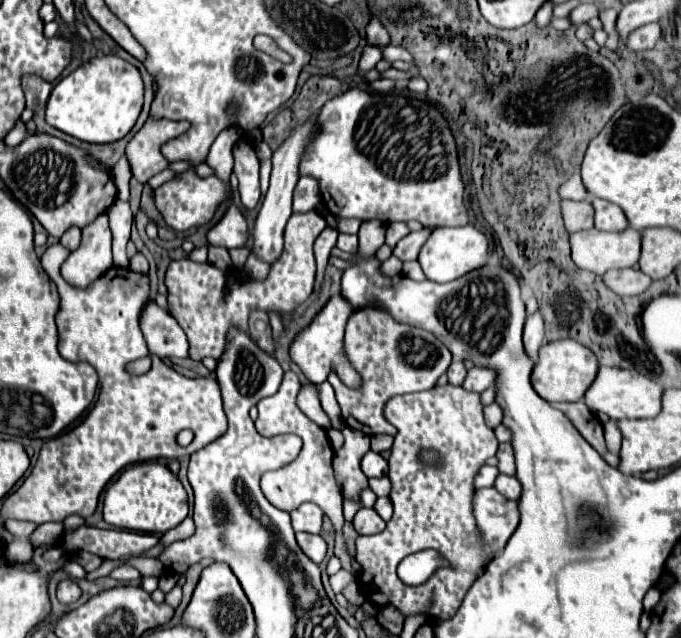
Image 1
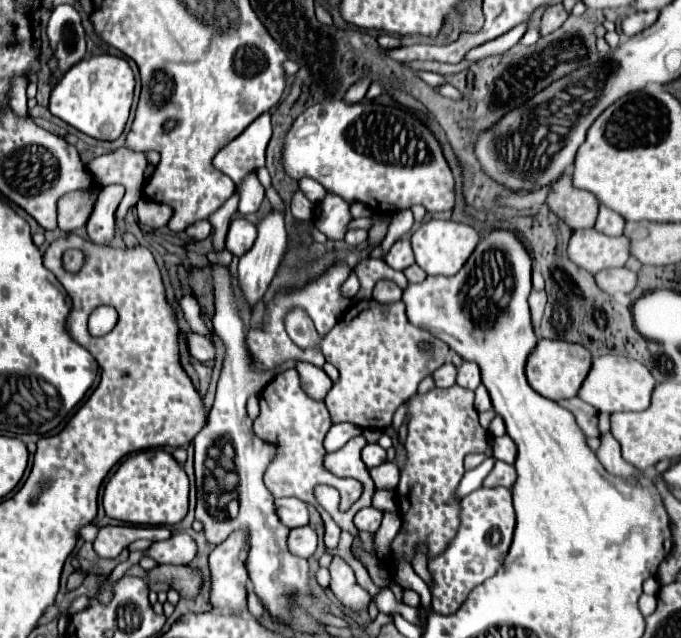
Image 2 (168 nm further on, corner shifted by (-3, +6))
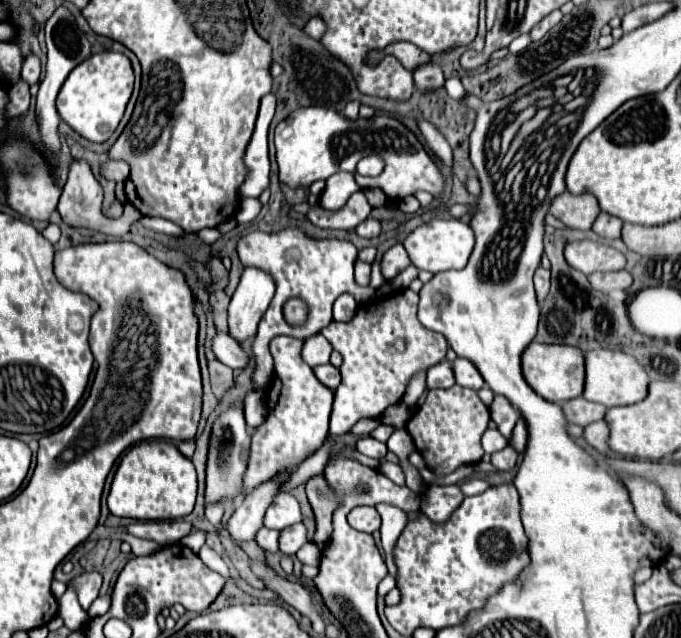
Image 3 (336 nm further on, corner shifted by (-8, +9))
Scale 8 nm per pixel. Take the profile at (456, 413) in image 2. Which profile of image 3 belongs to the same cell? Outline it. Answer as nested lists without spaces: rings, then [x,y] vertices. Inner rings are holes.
[[[454,385],[452,389],[430,389],[422,407],[408,421],[406,429],[412,435],[426,467],[436,477],[444,477],[454,473],[464,463],[478,463],[482,459],[484,449],[480,445],[480,439],[488,427],[488,421],[488,407],[480,401],[476,391]]]

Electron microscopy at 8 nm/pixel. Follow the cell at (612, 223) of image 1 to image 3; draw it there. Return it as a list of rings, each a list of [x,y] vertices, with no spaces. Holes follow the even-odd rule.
[[[600,213],[598,219],[594,221],[594,227],[592,227],[592,231],[604,239],[618,239],[620,229],[622,229],[622,221],[612,215],[606,215],[606,213]]]

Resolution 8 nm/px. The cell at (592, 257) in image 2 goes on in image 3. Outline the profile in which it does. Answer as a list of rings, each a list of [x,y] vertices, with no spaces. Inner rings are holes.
[[[590,239],[568,243],[564,255],[570,267],[584,271],[584,275],[590,275],[594,271],[618,271],[626,265],[626,257],[618,249]]]

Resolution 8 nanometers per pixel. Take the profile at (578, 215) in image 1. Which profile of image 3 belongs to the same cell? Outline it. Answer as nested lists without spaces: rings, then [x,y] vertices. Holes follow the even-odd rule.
[[[564,191],[552,199],[550,211],[566,227],[588,231],[594,219],[600,215],[600,205],[592,193],[574,195],[570,191]]]

